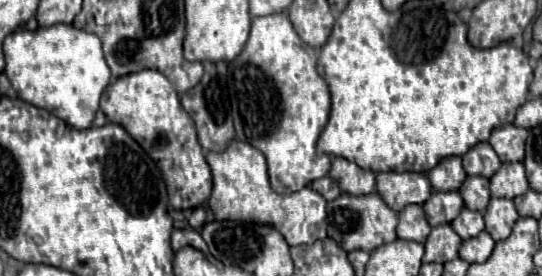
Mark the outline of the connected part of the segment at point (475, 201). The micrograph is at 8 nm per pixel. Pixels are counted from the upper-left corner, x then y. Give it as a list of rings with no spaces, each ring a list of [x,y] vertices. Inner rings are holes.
[[[468,176],[460,188],[466,208],[484,212],[490,202],[490,180],[484,176]]]

